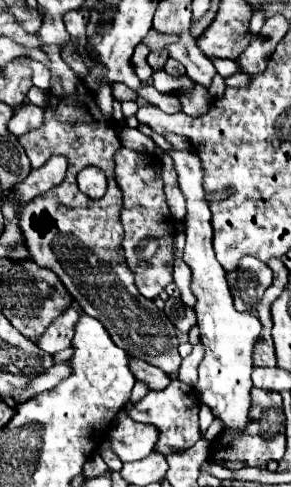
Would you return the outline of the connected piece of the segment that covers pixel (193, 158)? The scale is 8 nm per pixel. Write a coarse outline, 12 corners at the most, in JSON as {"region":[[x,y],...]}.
{"region":[[169,151],[187,199],[185,255],[205,357],[197,397],[249,423],[261,321],[239,313],[213,251],[197,153]]}

